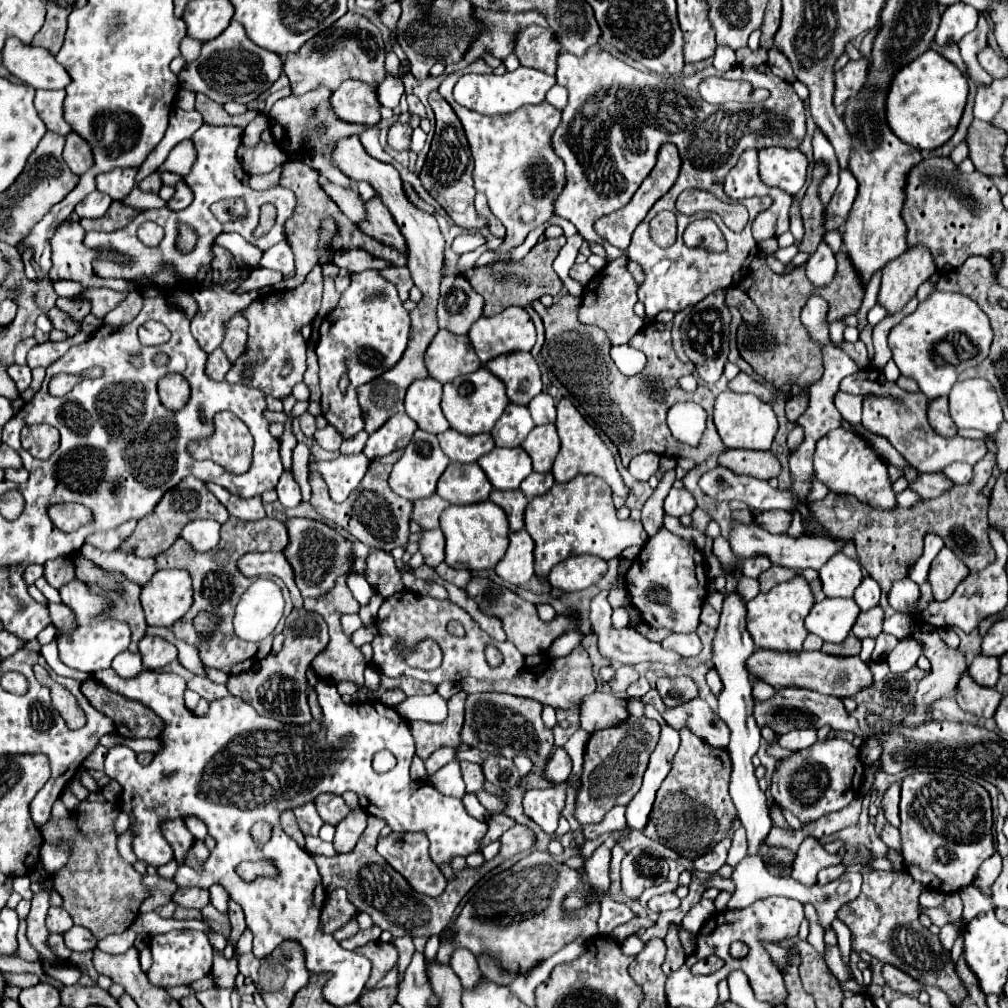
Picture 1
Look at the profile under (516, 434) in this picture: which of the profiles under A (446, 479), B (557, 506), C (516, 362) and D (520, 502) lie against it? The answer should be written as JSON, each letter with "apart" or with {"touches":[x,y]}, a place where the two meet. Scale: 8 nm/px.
{"A":"apart","B":"apart","C":{"touches":[518,404]},"D":"apart"}

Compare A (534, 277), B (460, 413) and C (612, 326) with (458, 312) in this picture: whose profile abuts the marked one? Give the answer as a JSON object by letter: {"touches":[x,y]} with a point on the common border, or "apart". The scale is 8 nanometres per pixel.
{"A":{"touches":[476,291]},"B":"apart","C":"apart"}

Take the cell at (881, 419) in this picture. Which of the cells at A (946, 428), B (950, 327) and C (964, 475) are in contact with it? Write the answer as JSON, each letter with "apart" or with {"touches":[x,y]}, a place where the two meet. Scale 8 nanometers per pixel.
{"A":{"touches":[931,425]},"B":{"touches":[925,394]},"C":{"touches":[958,462]}}

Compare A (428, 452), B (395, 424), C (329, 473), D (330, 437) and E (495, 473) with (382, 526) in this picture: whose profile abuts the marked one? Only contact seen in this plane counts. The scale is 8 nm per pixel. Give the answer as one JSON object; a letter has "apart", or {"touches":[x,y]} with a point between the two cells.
{"A":{"touches":[389,484]},"B":{"touches":[387,454]},"C":{"touches":[328,487]},"D":"apart","E":"apart"}

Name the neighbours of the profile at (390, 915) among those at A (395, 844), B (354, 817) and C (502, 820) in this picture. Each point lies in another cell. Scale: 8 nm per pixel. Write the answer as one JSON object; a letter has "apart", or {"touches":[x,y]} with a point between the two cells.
{"A":{"touches":[403,876]},"B":{"touches":[358,839]},"C":{"touches":[506,831]}}

